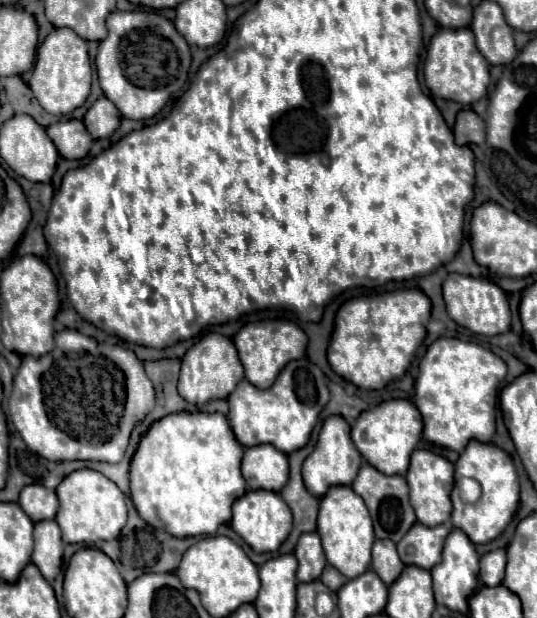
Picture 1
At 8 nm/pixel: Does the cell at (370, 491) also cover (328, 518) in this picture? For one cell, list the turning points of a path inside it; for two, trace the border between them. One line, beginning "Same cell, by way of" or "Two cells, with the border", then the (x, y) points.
Two cells, with the border (350, 484), (353, 491), (356, 491), (357, 495), (360, 495), (361, 499), (365, 500), (376, 538)

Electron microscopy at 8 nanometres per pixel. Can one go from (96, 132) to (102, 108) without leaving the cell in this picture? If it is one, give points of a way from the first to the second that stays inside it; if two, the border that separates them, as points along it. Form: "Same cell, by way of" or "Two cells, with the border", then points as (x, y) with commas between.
Same cell, by way of (102, 122)

